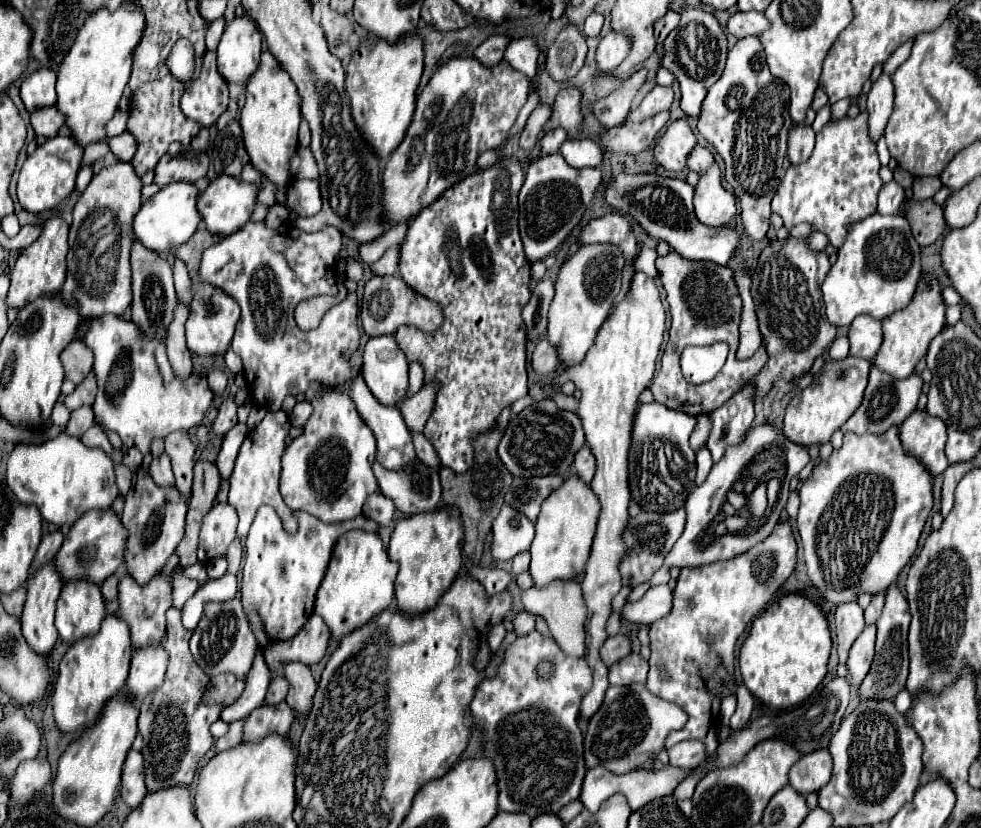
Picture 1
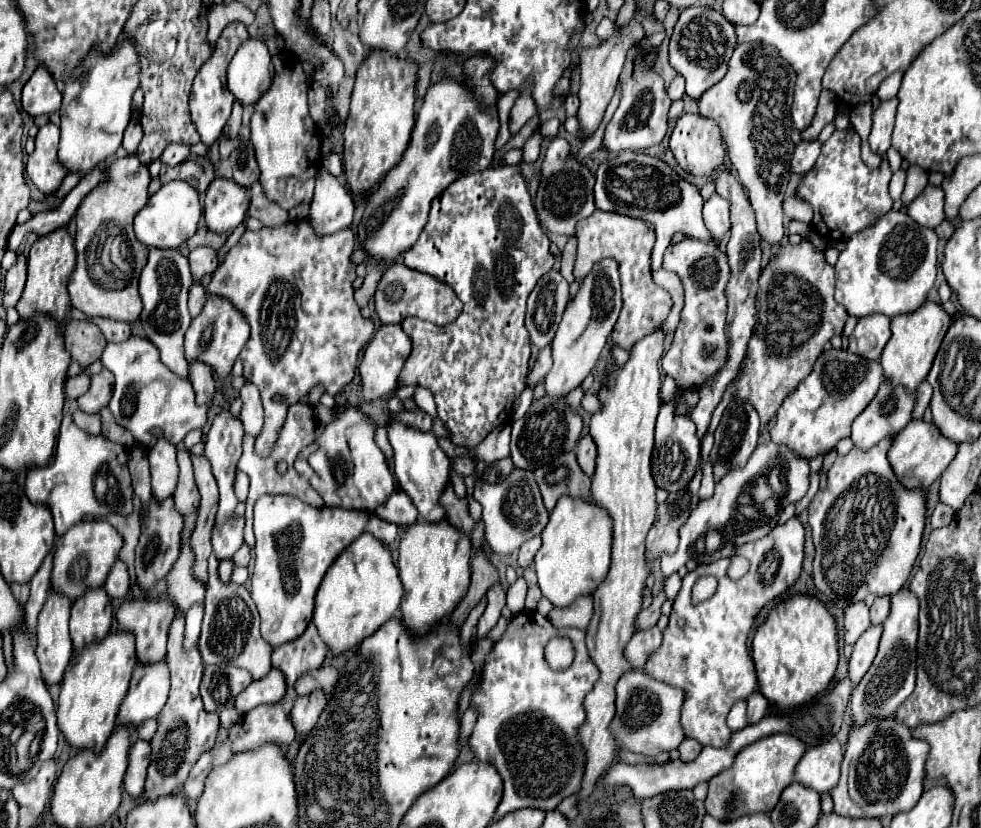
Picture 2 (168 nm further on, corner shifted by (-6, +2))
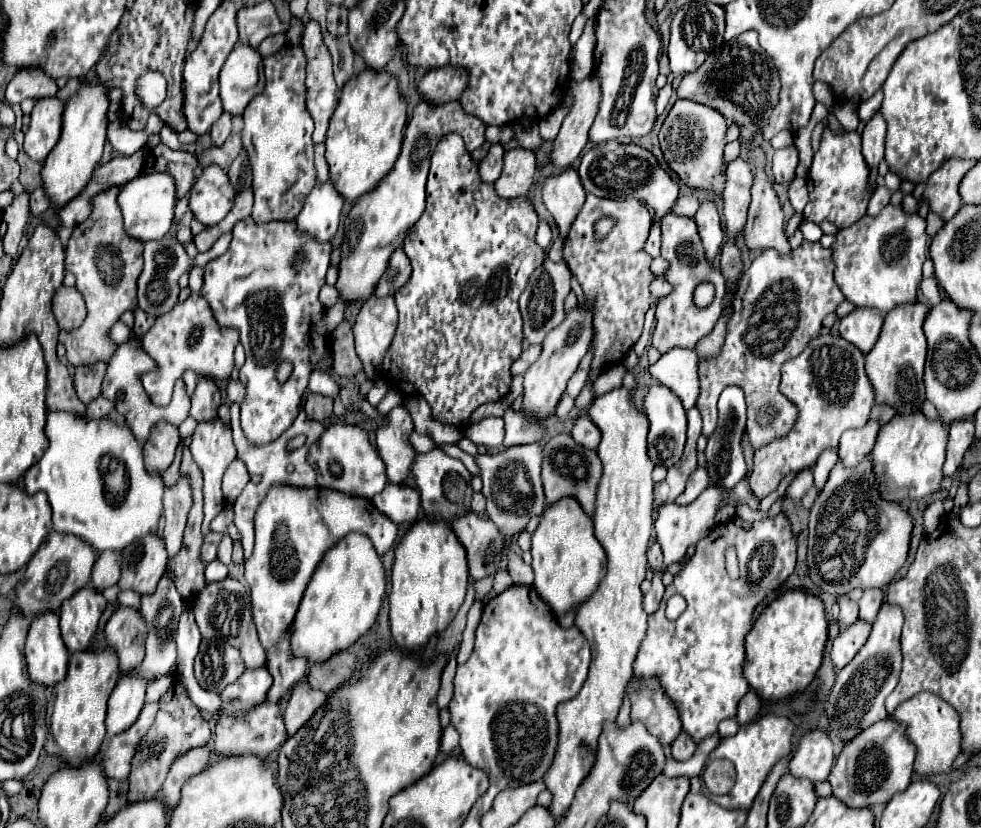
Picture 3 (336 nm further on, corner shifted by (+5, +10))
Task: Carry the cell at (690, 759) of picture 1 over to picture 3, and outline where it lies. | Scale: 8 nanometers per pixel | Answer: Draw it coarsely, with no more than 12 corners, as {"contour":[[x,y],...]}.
{"contour":[[680,733],[672,743],[672,757],[686,761],[694,755],[696,743]]}

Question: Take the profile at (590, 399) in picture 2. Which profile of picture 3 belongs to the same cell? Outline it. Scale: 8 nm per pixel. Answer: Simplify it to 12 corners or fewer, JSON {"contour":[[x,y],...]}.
{"contour":[[616,365],[594,381],[596,397],[620,387],[626,367]]}

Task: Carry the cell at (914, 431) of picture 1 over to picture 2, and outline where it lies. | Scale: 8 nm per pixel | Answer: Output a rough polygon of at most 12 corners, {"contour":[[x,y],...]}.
{"contour":[[933,423],[895,435],[889,463],[905,487],[927,489],[957,455]]}

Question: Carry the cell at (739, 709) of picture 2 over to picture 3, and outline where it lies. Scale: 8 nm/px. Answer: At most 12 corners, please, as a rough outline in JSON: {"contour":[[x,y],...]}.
{"contour":[[736,718],[725,719],[718,725],[720,737],[736,735],[740,725]]}

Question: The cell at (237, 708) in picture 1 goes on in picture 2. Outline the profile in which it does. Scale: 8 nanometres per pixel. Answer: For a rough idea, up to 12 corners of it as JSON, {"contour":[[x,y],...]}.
{"contour":[[271,669],[237,699],[239,715],[277,703],[283,697],[283,673]]}

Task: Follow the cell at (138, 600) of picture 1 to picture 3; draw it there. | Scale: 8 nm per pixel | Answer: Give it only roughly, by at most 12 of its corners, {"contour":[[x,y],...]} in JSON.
{"contour":[[120,607],[104,627],[120,673],[144,659],[146,627],[136,609]]}

